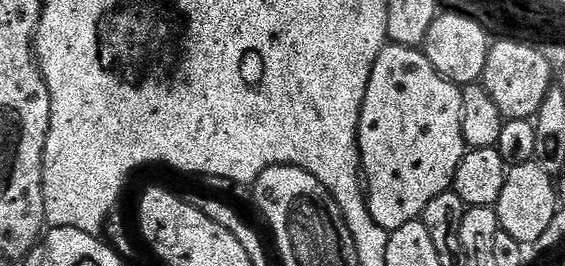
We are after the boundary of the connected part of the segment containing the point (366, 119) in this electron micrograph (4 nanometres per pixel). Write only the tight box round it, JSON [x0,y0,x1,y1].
[356,43,466,233]

